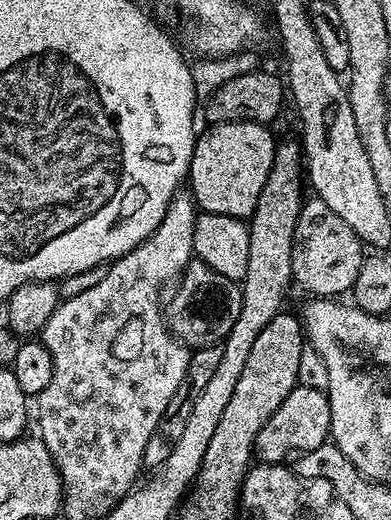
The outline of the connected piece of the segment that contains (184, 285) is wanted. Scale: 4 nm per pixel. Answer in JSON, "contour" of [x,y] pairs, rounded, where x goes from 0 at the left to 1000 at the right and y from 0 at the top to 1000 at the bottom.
{"contour":[[[504,498],[465,523],[450,542],[455,558],[445,563],[435,587],[422,588],[419,608],[437,640],[478,667],[509,663],[555,663],[575,656],[583,637],[593,637],[593,621],[614,608],[619,567],[606,540],[586,540],[573,529],[542,521]]]}

